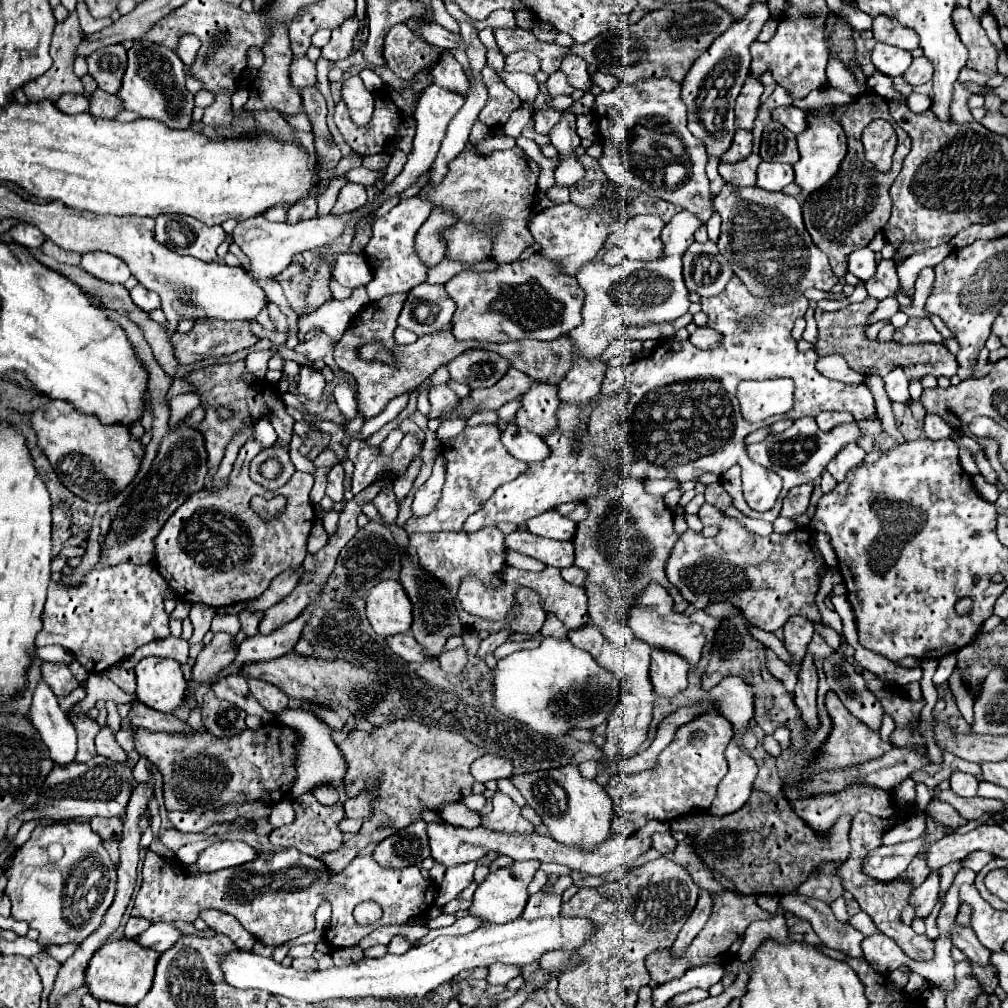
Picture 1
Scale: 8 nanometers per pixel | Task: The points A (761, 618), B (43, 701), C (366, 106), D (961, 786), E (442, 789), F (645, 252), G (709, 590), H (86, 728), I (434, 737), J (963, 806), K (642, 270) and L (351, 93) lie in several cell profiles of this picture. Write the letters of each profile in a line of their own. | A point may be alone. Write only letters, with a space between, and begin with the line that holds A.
A G
B
C L
D
E I
F
H
J
K

